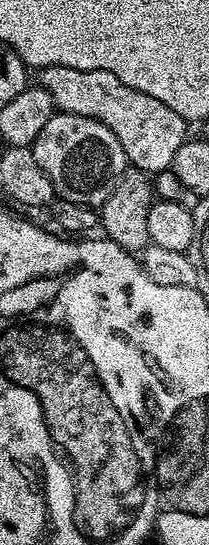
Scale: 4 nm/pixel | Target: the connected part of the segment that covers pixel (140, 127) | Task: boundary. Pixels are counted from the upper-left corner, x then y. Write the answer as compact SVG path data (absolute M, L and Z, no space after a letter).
M67 67L41 68L40 85L48 93L52 93L55 108L63 115L79 115L98 119L124 145L126 162L135 171L157 173L169 171L174 166L176 151L180 145L188 142L186 135L187 120L176 113L176 109L168 109L164 101L156 101L156 97L148 97L148 93L140 93L140 89L132 89L116 77L116 73L108 73L100 69L85 71L84 69L68 69Z

